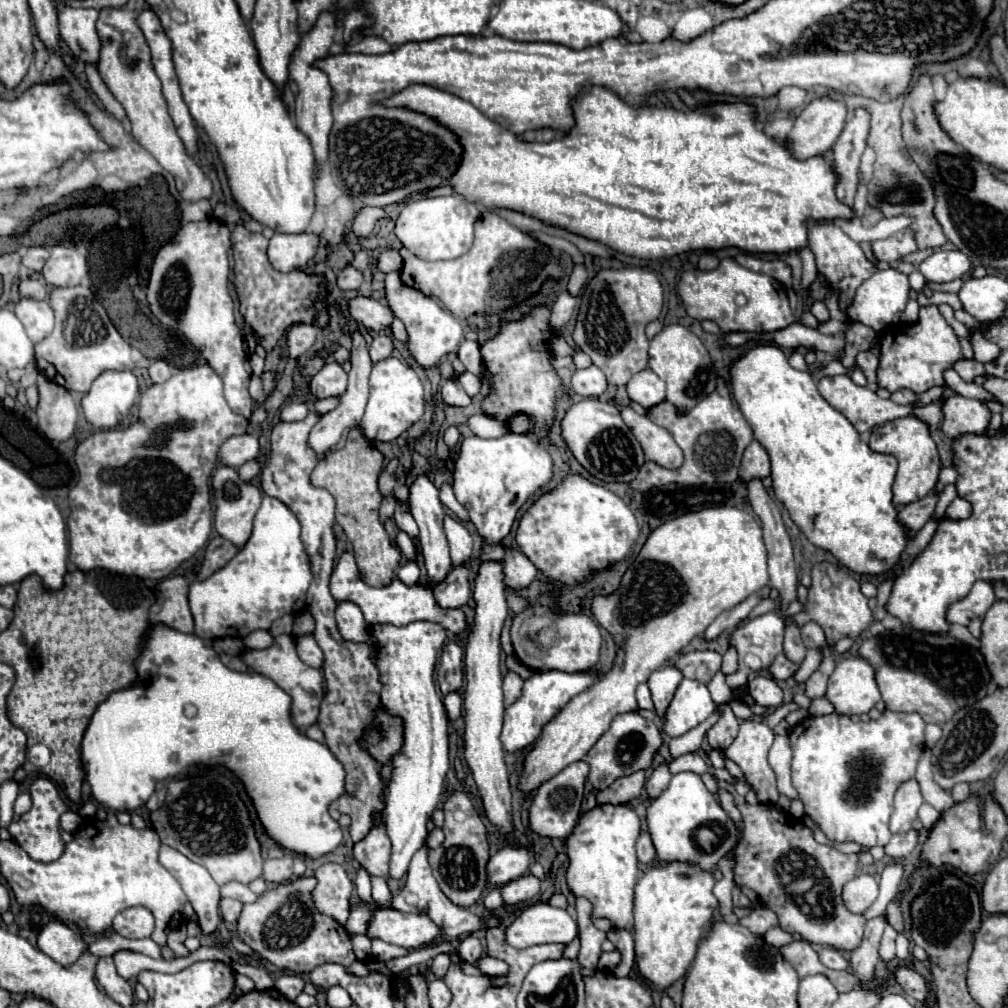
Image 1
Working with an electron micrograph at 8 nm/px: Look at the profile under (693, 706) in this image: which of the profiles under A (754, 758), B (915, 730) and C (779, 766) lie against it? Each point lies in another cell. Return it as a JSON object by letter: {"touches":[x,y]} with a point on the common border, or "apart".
{"A":"apart","B":"apart","C":"apart"}

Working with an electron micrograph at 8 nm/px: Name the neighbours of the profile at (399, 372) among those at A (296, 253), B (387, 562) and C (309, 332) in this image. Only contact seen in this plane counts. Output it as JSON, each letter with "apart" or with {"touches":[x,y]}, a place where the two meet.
{"A":"apart","B":{"touches":[364,434]},"C":"apart"}

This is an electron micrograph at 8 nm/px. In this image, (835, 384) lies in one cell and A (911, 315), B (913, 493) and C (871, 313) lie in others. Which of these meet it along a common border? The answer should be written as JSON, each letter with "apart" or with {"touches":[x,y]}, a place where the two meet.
{"A":"apart","B":{"touches":[895,418]},"C":"apart"}

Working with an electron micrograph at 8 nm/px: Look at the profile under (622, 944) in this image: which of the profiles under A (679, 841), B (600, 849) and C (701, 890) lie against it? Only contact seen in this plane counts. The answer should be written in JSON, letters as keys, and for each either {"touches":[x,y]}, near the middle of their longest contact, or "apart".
{"A":"apart","B":{"touches":[621,928]},"C":{"touches":[633,951]}}

